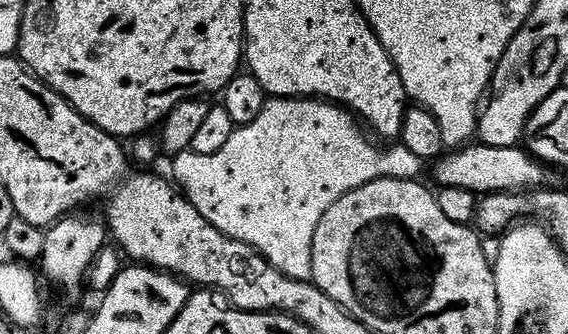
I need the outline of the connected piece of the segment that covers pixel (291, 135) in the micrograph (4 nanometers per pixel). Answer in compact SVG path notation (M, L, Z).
M273 96L267 97L256 120L234 127L220 152L197 154L188 149L173 155L171 162L174 162L170 170L177 189L186 195L208 224L229 238L248 244L280 272L305 279L310 277L312 264L312 232L316 232L316 224L320 224L320 216L324 216L324 208L328 208L332 200L340 200L344 192L352 192L352 188L360 188L360 184L377 178L417 179L424 166L423 159L400 144L379 144L363 129L359 119L337 102Z

